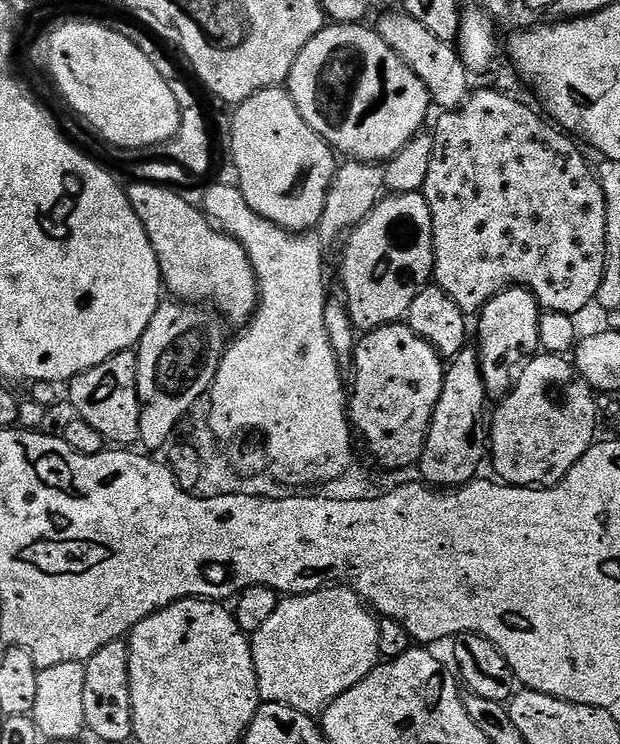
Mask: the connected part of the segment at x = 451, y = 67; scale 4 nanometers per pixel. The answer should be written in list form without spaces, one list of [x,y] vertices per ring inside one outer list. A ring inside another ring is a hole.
[[[403,10],[385,11],[379,20],[378,31],[382,42],[386,42],[386,46],[390,46],[390,50],[394,50],[394,54],[398,54],[414,70],[414,74],[422,78],[437,109],[440,107],[440,110],[455,110],[468,99],[470,69],[464,65],[464,59],[460,56],[455,43],[438,38],[429,27],[422,26],[421,22]]]

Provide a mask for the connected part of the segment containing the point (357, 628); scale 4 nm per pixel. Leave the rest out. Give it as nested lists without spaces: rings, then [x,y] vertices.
[[[325,586],[318,592],[281,599],[278,610],[274,610],[262,630],[251,633],[250,639],[261,701],[285,704],[309,714],[323,713],[338,694],[346,694],[350,686],[358,686],[358,682],[370,675],[382,660],[378,650],[377,617],[351,588],[343,586]]]

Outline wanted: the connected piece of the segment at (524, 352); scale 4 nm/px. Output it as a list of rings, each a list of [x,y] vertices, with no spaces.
[[[519,286],[508,288],[504,292],[499,292],[496,297],[480,309],[478,319],[480,319],[480,365],[482,366],[482,378],[488,391],[489,397],[503,398],[511,392],[516,384],[516,379],[522,374],[525,364],[541,351],[540,347],[540,318],[542,309],[540,303],[534,298],[534,294],[526,288]]]

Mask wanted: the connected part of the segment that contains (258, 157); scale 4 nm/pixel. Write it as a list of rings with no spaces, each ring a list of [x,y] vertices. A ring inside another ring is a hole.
[[[283,87],[267,88],[254,94],[249,100],[235,105],[232,116],[232,160],[236,163],[236,176],[240,193],[250,202],[262,218],[274,222],[288,232],[307,233],[315,229],[322,218],[326,206],[328,188],[336,177],[337,153],[298,114],[292,96]]]

